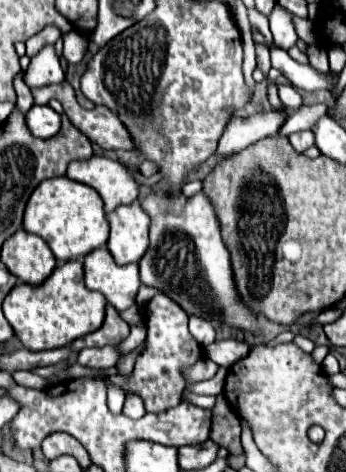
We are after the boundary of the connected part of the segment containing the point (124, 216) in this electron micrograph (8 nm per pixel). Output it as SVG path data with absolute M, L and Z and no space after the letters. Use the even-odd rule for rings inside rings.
M132 202L128 206L118 206L110 214L106 214L110 226L108 250L114 256L116 264L138 262L148 250L148 226L150 218L140 208L140 202Z

